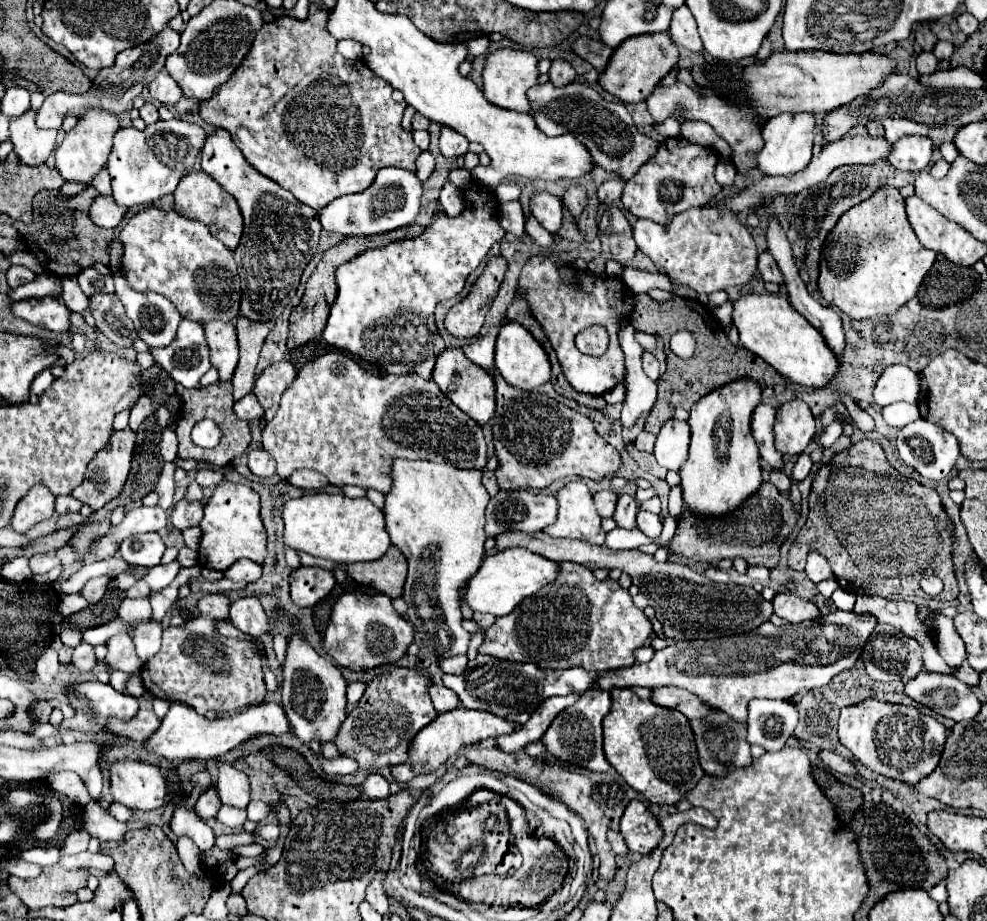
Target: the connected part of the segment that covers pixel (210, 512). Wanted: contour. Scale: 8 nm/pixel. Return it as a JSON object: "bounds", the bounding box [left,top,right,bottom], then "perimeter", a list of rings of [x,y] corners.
{"bounds":[199,481,267,571],"perimeter":[[[221,481],[205,505],[201,529],[203,529],[203,539],[199,545],[201,567],[209,567],[215,571],[227,571],[241,557],[251,559],[261,565],[267,555],[265,551],[267,533],[259,517],[259,495],[247,485]]]}

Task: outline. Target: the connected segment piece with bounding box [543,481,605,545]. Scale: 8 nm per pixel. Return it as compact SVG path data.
M571 481L563 485L555 497L559 503L557 521L543 531L551 537L569 537L603 545L605 531L601 529L601 517L597 517L587 485L581 481Z

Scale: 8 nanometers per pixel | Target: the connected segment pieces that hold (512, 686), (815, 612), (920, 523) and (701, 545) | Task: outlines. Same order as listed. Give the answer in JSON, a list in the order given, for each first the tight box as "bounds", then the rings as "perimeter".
[{"bounds":[443,655,593,717],"perimeter":[[[477,655],[477,659],[469,661],[465,673],[461,675],[443,675],[443,685],[453,689],[465,709],[481,709],[493,715],[509,717],[517,713],[533,713],[543,699],[553,695],[569,695],[573,691],[587,691],[593,683],[593,675],[585,669],[539,669],[533,663],[513,663],[501,661],[489,655]]]},{"bounds":[773,593,819,623],"perimeter":[[[777,593],[773,599],[773,609],[781,619],[789,623],[801,623],[819,617],[819,609],[811,601],[805,601],[789,593]]]},{"bounds":[789,441,959,601],"perimeter":[[[861,441],[835,453],[835,457],[815,473],[807,523],[789,549],[789,567],[803,571],[809,549],[827,557],[839,587],[853,595],[901,595],[903,599],[919,599],[923,597],[919,581],[927,575],[939,577],[945,585],[939,601],[955,601],[959,593],[953,569],[953,521],[945,513],[941,497],[935,489],[899,475],[889,465],[883,447],[875,441]]]},{"bounds":[669,483,799,567],"perimeter":[[[763,483],[757,493],[747,497],[737,509],[729,511],[725,517],[701,517],[683,505],[683,513],[677,523],[677,531],[669,541],[669,549],[693,561],[713,563],[719,559],[743,557],[749,565],[775,567],[779,561],[779,547],[791,533],[799,519],[797,507],[787,495],[783,495],[773,483]]]}]

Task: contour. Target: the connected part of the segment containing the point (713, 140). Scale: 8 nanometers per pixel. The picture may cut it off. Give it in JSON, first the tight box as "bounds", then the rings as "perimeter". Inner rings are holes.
{"bounds":[681,121,731,157],"perimeter":[[[685,121],[685,123],[681,123],[681,137],[687,141],[693,141],[697,145],[705,145],[707,149],[721,153],[723,157],[731,157],[729,145],[713,131],[711,125],[705,125],[701,121],[693,121],[693,123]]]}

